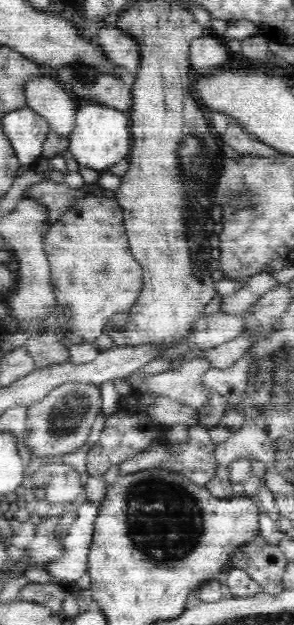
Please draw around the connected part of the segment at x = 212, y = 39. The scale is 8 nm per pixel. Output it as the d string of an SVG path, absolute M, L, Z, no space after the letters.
M213 32L191 41L189 51L189 66L196 72L224 66L230 53L227 43Z

